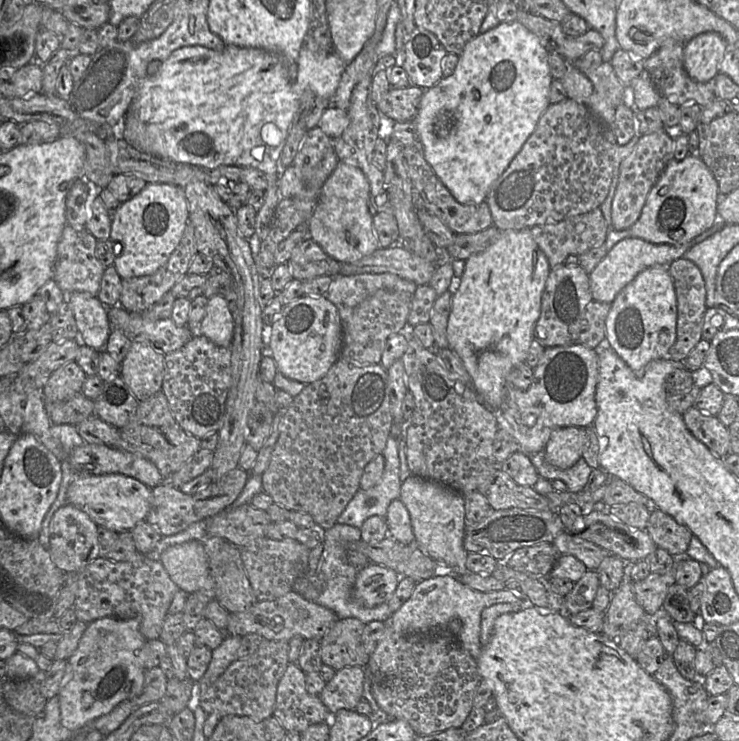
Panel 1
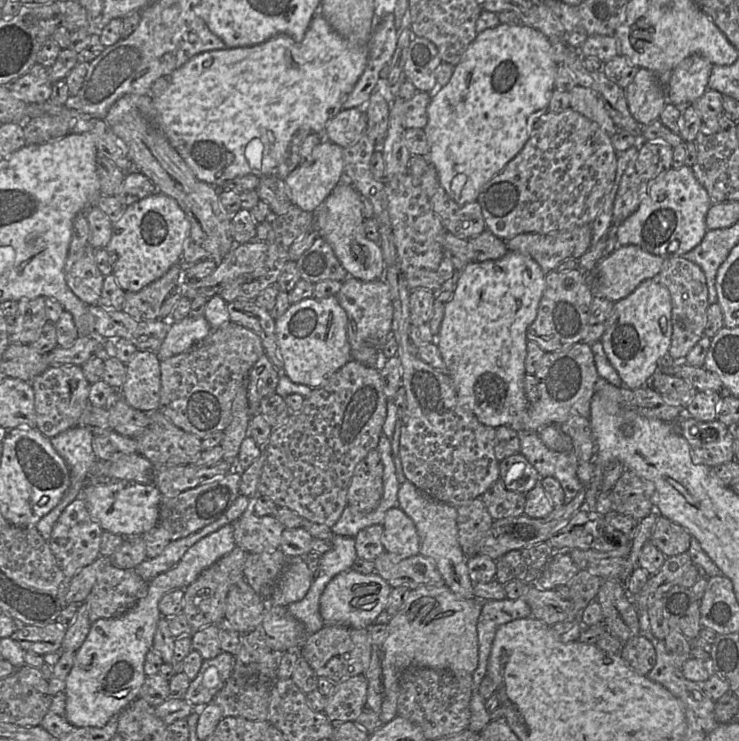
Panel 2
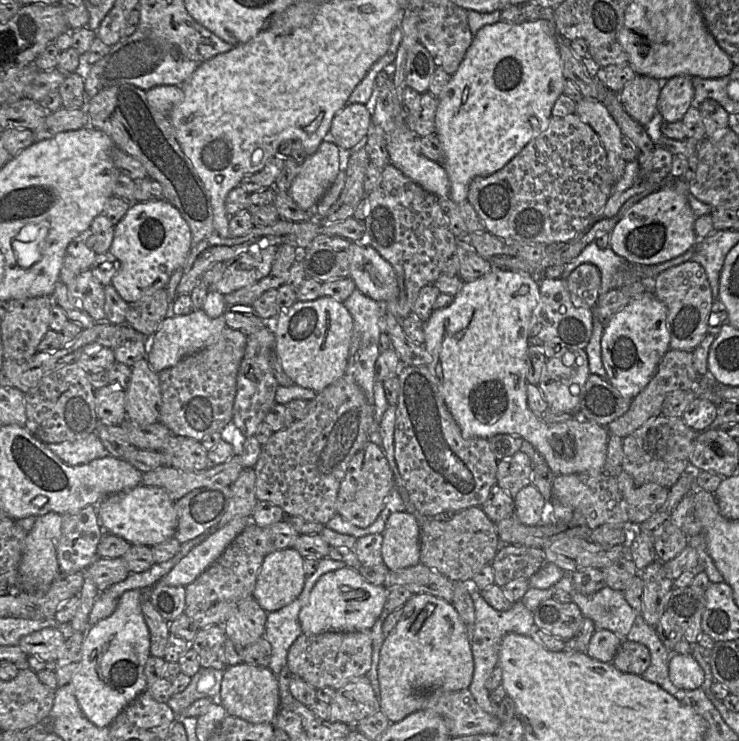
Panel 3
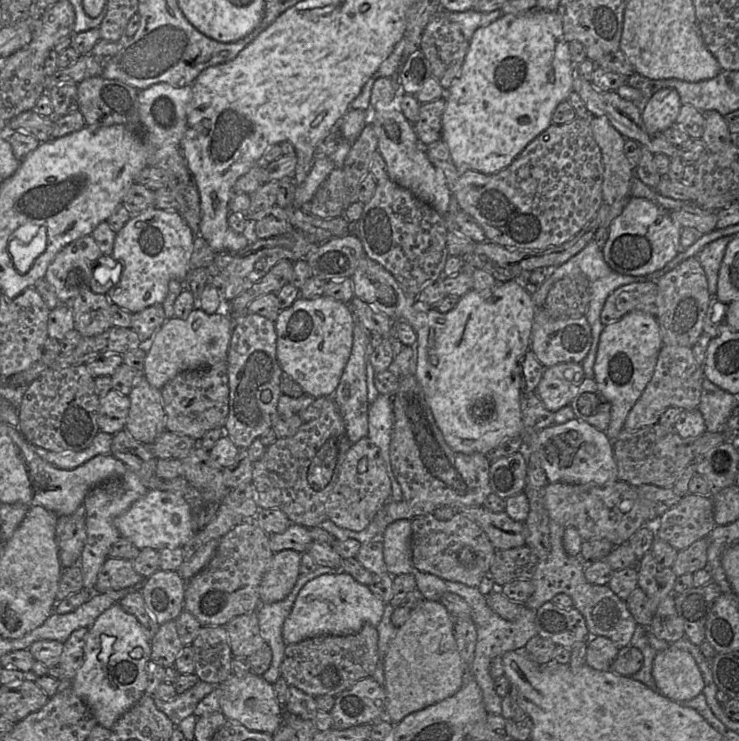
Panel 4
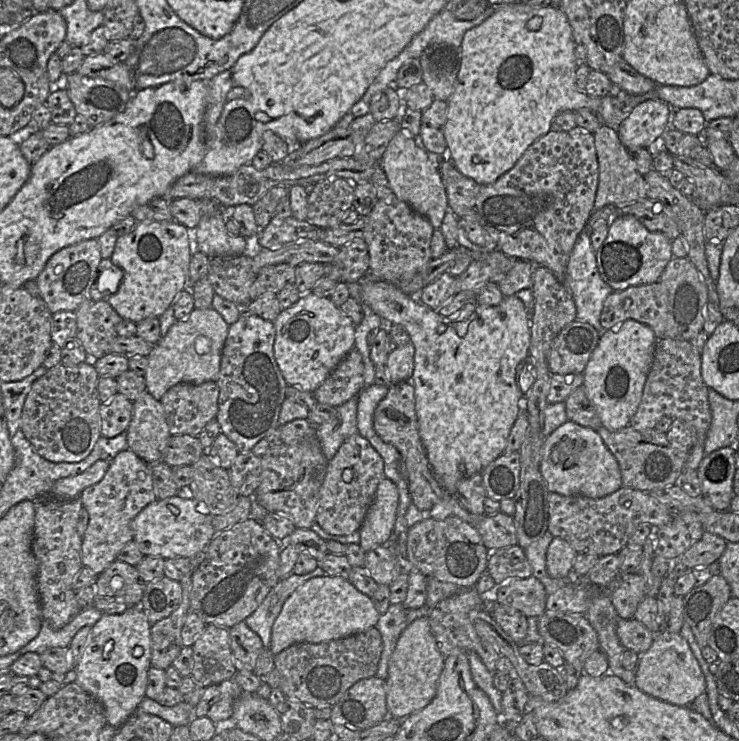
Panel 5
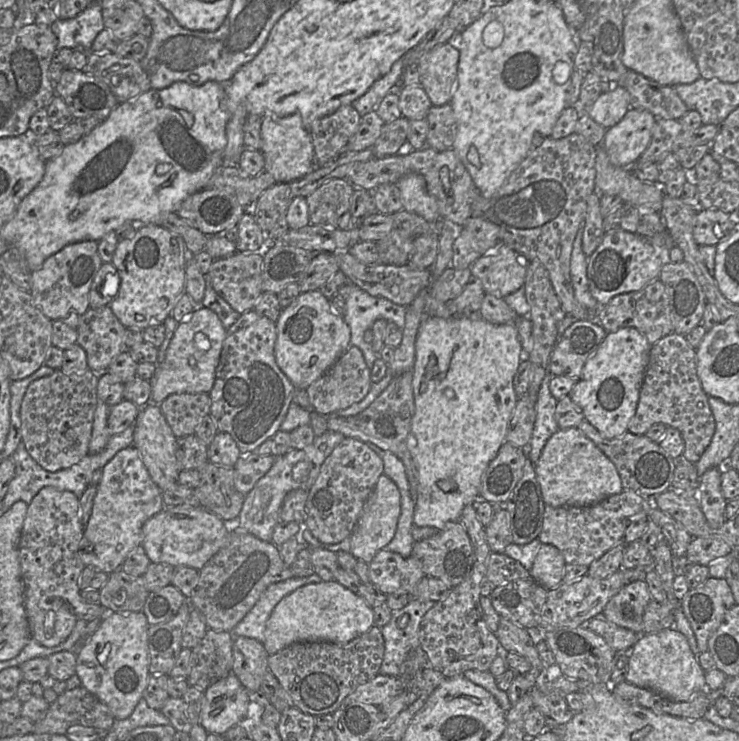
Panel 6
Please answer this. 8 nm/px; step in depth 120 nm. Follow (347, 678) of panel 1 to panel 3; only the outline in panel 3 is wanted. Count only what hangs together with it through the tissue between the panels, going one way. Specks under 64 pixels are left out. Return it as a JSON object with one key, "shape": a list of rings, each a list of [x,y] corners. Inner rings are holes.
{"shape":[[[365,675],[336,690],[330,703],[328,721],[355,725],[378,711],[379,700]]]}

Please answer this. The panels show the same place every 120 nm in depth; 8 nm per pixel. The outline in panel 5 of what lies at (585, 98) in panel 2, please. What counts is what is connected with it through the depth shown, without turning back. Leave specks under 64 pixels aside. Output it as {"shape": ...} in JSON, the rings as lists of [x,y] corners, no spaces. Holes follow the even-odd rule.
{"shape":[[[602,124],[593,135],[599,168],[594,209],[599,209],[608,204],[624,205],[646,198],[647,190],[645,179],[637,171],[636,164],[629,155],[627,148],[620,141],[617,130]]]}

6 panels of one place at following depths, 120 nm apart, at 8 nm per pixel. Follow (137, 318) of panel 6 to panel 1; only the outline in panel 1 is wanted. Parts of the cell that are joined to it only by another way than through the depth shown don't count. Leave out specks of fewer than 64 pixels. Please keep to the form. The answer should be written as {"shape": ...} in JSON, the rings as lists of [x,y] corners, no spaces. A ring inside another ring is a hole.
{"shape":[[[147,183],[134,197],[120,204],[111,220],[109,240],[121,244],[121,253],[114,257],[113,266],[121,279],[154,274],[169,259],[180,243],[189,218],[183,188],[169,183]]]}

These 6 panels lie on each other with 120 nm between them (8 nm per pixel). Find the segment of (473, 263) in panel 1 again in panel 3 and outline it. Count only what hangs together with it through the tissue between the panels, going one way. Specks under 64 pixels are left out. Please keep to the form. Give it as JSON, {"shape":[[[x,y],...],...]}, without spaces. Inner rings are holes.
{"shape":[[[493,267],[489,273],[476,280],[464,282],[453,302],[433,311],[424,323],[424,346],[431,357],[427,367],[464,438],[490,439],[496,434],[518,435],[542,455],[555,476],[582,472],[604,473],[609,438],[605,427],[586,419],[546,424],[527,405],[526,353],[531,320],[539,303],[539,288],[539,282],[528,272]]]}

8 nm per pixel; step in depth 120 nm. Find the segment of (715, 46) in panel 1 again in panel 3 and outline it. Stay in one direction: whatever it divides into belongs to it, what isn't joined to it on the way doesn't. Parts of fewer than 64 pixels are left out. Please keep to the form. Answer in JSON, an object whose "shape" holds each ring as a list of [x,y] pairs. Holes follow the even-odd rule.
{"shape":[[[680,75],[662,83],[657,108],[663,121],[682,120],[692,104],[695,104],[692,77]]]}

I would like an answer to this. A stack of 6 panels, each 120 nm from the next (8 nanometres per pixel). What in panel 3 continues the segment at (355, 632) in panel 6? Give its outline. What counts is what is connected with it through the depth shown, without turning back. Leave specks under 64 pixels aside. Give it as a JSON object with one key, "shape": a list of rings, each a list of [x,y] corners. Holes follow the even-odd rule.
{"shape":[[[350,567],[323,574],[314,585],[307,604],[299,613],[302,633],[358,632],[371,630],[384,610],[388,589],[367,582]]]}

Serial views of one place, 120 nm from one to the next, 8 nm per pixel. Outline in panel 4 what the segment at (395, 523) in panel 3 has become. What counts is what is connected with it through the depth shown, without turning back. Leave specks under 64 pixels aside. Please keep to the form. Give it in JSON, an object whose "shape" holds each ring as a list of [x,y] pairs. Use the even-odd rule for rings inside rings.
{"shape":[[[399,519],[387,526],[382,536],[383,557],[391,576],[413,573],[412,520]]]}

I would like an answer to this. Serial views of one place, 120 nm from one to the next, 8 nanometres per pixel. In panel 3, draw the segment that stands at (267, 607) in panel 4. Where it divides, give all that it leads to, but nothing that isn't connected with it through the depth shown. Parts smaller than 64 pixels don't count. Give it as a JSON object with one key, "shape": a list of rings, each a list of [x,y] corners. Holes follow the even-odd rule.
{"shape":[[[329,557],[318,561],[315,572],[307,576],[299,596],[287,606],[267,613],[264,636],[272,648],[272,655],[267,666],[276,676],[287,664],[287,655],[292,643],[302,634],[299,613],[307,604],[310,593],[319,578],[330,571],[346,567],[341,561]]]}

